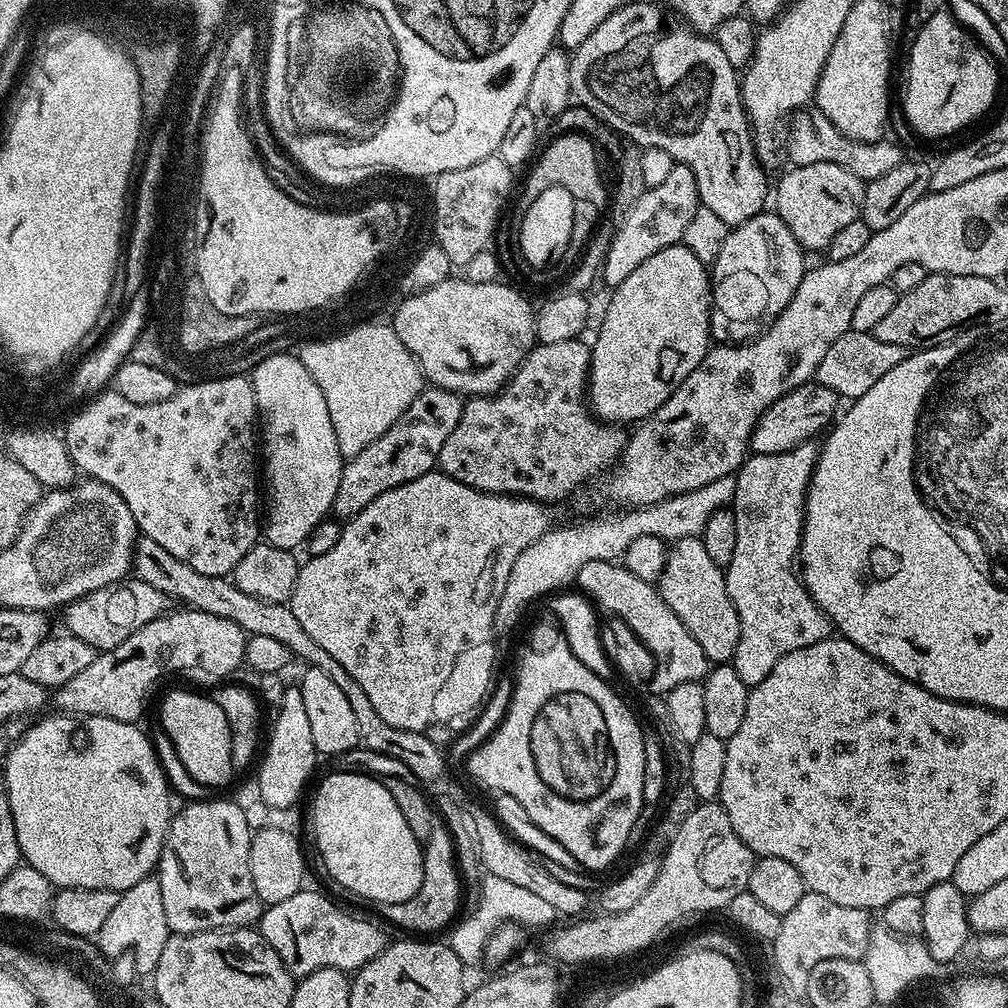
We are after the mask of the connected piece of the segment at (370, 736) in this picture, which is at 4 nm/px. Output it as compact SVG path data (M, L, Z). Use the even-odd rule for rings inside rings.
M145 535L137 539L136 547L132 549L131 571L135 579L150 582L150 586L162 590L162 594L166 594L169 601L181 600L184 603L181 605L198 612L214 614L214 618L230 618L230 622L237 624L248 636L278 638L278 642L282 642L282 646L286 646L293 657L301 656L305 665L322 670L322 674L338 682L338 690L346 694L346 702L350 702L350 710L354 710L354 722L358 722L360 744L365 749L398 759L410 768L420 782L436 780L443 774L446 756L443 751L440 753L439 746L424 732L398 730L398 726L390 726L390 722L384 721L378 710L370 706L370 698L366 698L362 686L358 686L358 682L354 682L354 678L350 678L350 674L346 674L346 670L342 670L342 666L334 662L334 658L330 658L330 654L326 654L326 650L322 650L322 646L318 646L318 642L314 642L310 634L306 634L306 630L302 630L298 618L294 618L287 603L275 604L257 596L242 594L242 590L238 590L238 586L232 583L228 576L198 574L194 566L186 566L186 562L174 558L170 550L158 546L154 538Z

